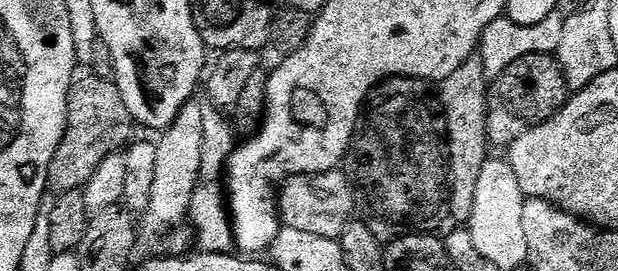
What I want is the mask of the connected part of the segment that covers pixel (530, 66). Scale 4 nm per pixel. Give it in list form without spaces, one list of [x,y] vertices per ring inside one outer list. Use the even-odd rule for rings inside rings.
[[[527,55],[491,80],[488,88],[488,137],[493,148],[511,147],[523,131],[544,123],[564,108],[570,88],[552,55]]]

